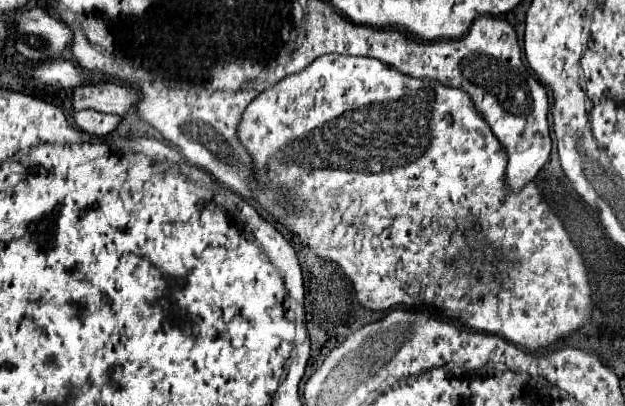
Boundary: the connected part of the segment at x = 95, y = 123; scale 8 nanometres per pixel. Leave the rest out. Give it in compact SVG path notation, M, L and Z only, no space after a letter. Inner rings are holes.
M81 110L73 114L73 120L83 132L93 134L93 136L105 136L117 128L117 124L121 122L121 116L103 114L97 110Z

